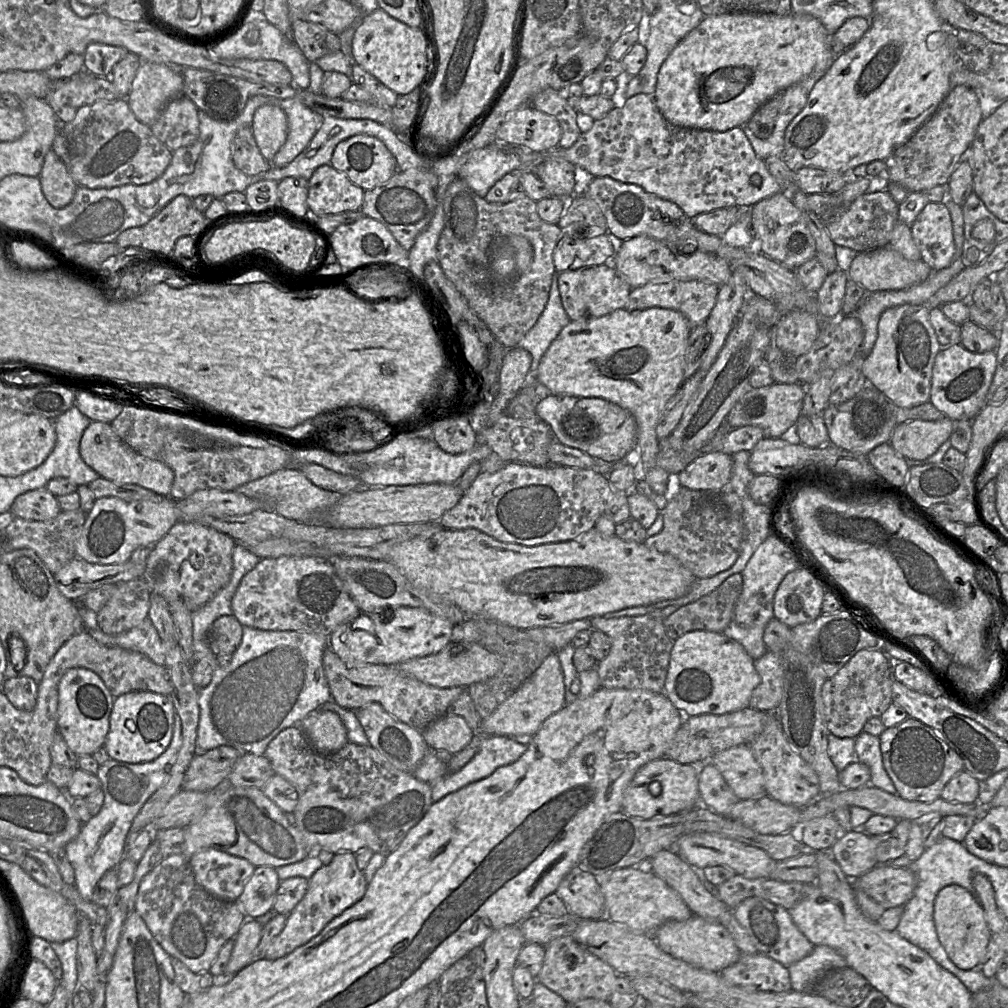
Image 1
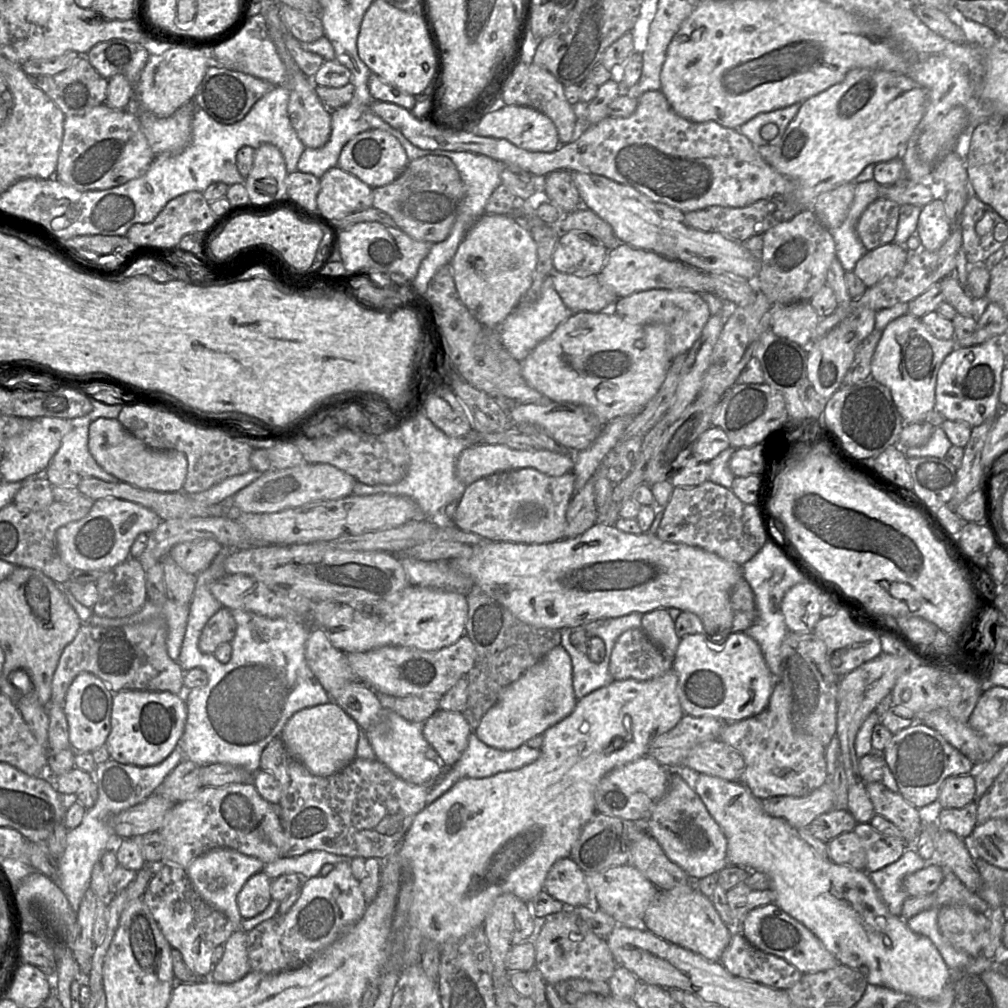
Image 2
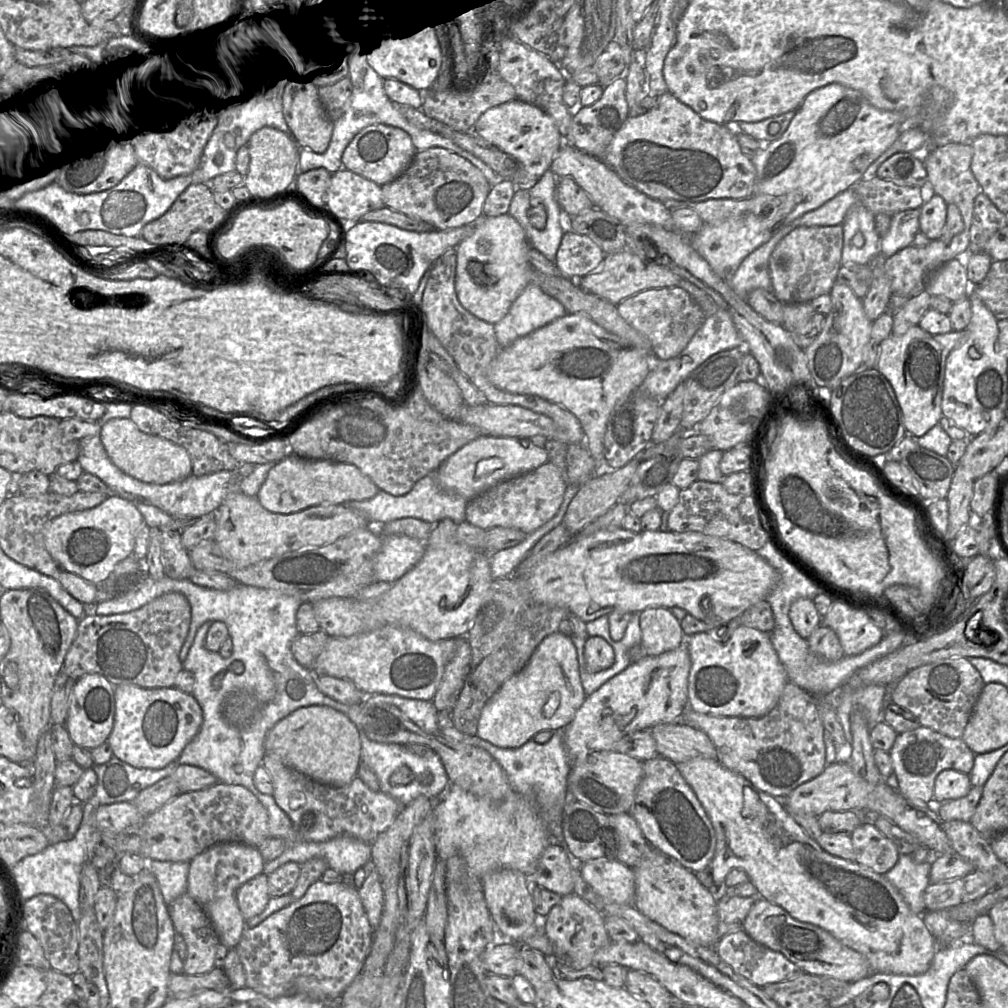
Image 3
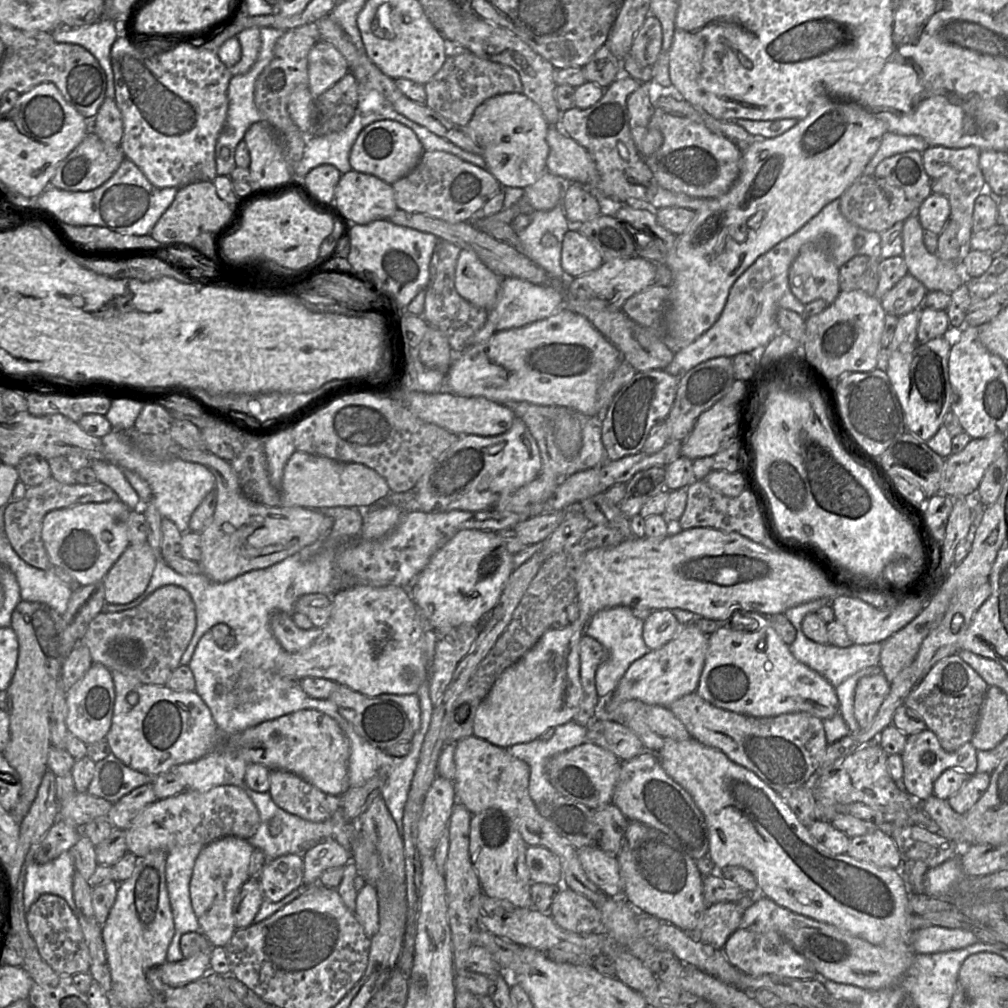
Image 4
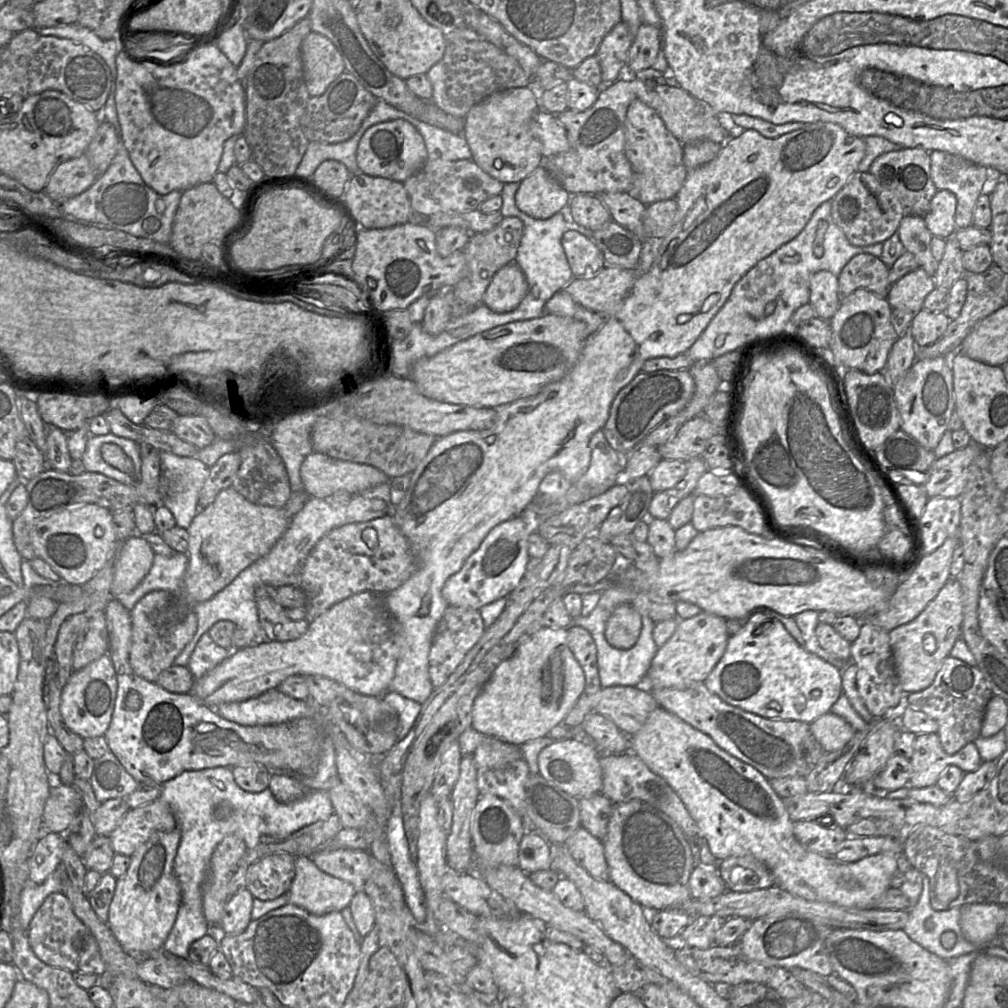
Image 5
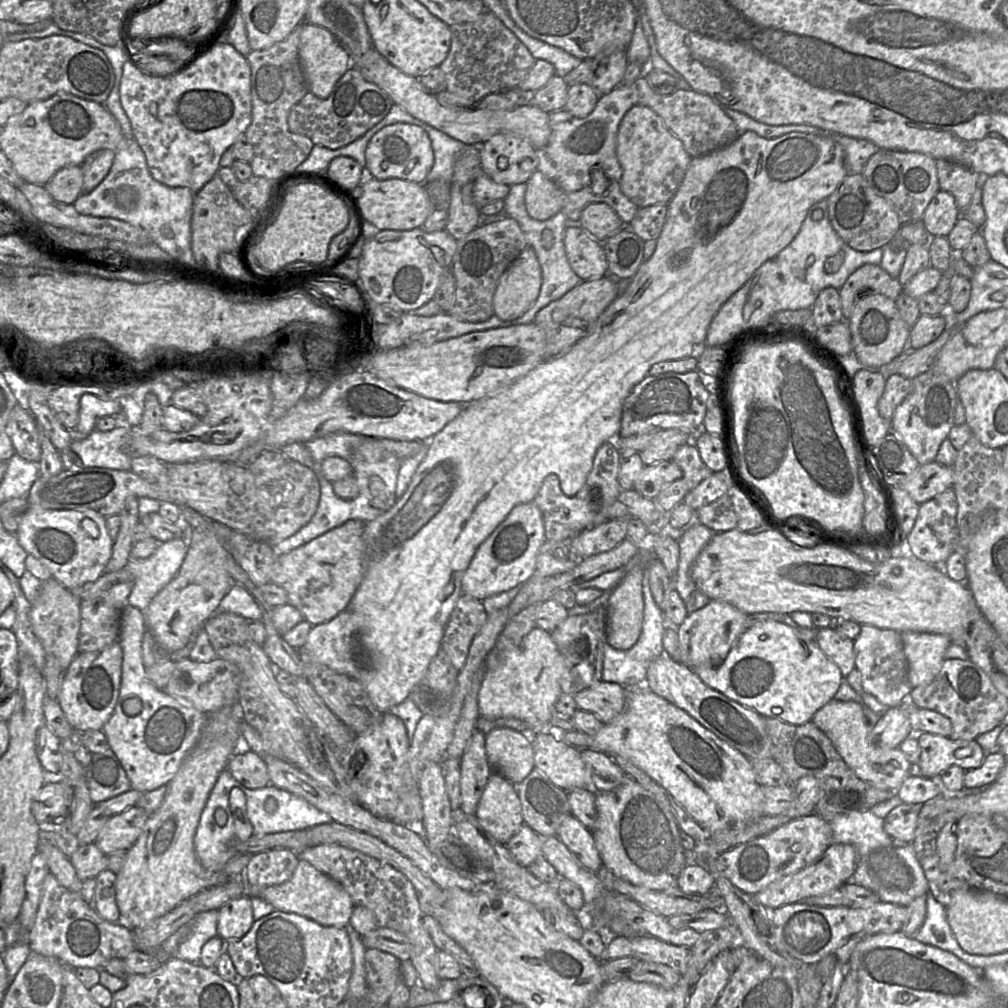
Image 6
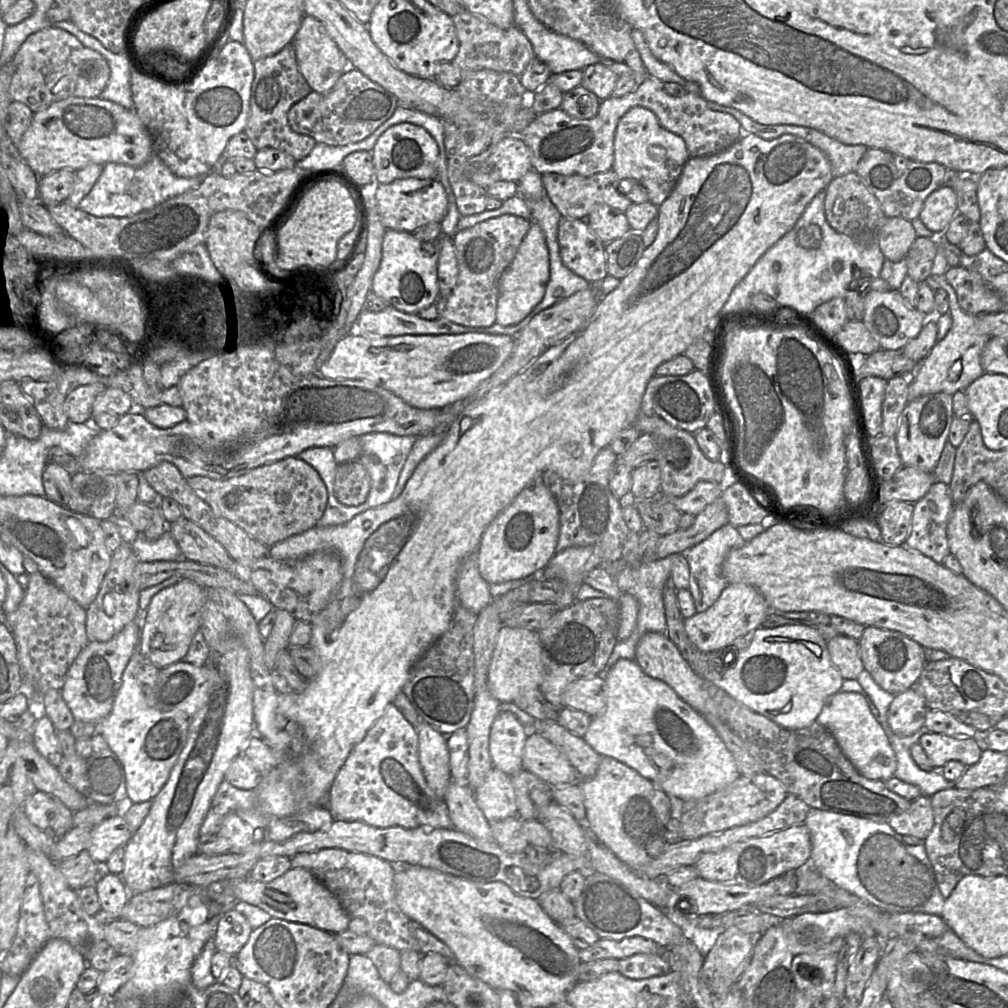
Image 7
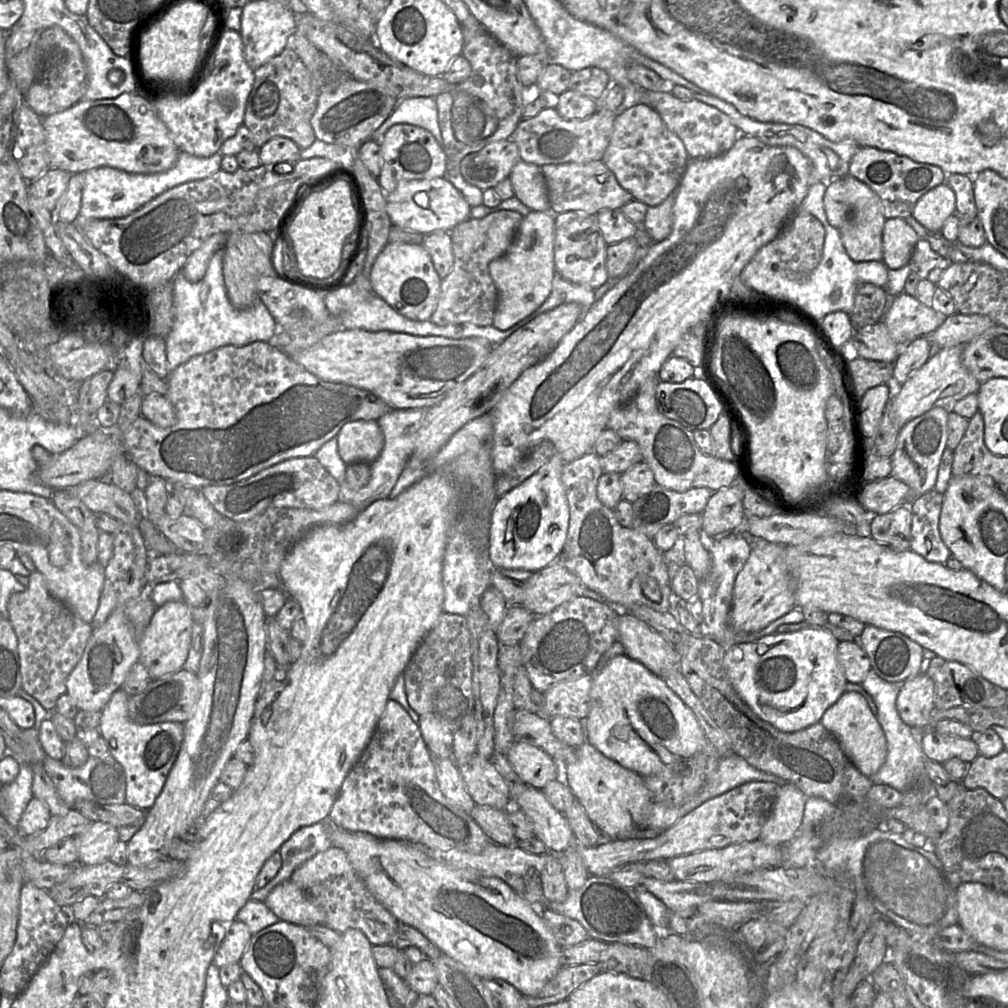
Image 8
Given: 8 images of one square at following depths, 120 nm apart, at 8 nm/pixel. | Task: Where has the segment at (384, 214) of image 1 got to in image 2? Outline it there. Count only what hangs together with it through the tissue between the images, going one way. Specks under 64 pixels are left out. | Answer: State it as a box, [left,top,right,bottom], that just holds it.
[373,155,465,243]

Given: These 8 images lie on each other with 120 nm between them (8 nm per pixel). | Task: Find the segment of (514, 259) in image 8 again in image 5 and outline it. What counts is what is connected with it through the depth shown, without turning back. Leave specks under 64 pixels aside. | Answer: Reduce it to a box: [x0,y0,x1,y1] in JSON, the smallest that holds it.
[483,262,529,313]

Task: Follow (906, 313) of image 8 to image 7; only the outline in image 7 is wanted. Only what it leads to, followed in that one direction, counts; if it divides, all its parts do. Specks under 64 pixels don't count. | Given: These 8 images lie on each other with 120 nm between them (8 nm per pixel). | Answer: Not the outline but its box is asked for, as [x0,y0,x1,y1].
[862,290,927,350]

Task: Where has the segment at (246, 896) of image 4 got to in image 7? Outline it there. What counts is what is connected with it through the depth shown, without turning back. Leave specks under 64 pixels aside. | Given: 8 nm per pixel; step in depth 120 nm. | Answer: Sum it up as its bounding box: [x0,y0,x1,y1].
[215,906,252,956]

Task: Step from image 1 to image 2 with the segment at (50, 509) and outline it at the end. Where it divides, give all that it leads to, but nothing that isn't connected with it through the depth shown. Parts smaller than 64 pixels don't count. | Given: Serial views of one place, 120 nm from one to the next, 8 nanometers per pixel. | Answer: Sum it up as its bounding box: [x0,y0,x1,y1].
[12,474,54,511]

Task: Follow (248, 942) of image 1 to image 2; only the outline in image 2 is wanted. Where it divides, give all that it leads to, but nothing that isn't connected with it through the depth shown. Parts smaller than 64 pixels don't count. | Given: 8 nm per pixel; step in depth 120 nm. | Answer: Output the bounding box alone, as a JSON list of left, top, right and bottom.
[210,928,250,984]

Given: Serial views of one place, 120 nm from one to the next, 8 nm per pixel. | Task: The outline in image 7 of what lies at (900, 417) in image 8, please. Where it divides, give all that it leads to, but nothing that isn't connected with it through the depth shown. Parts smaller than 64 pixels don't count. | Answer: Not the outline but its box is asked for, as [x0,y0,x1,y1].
[908,275,990,402]

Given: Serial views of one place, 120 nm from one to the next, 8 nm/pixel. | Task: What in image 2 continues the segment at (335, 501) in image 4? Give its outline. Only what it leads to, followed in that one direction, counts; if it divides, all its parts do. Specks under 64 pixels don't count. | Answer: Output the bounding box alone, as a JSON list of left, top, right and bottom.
[232,463,355,513]

